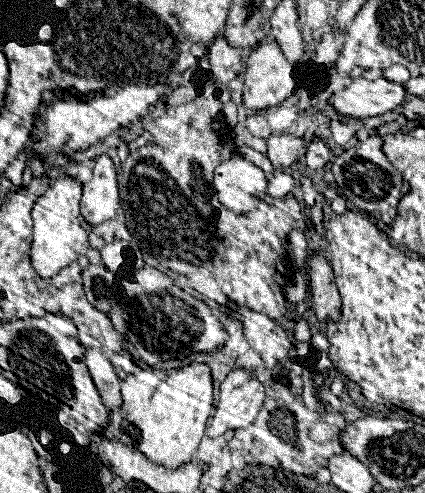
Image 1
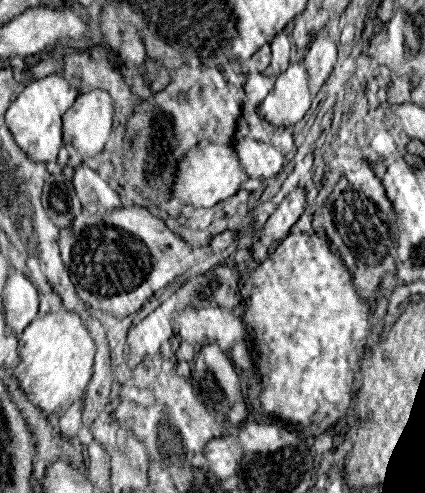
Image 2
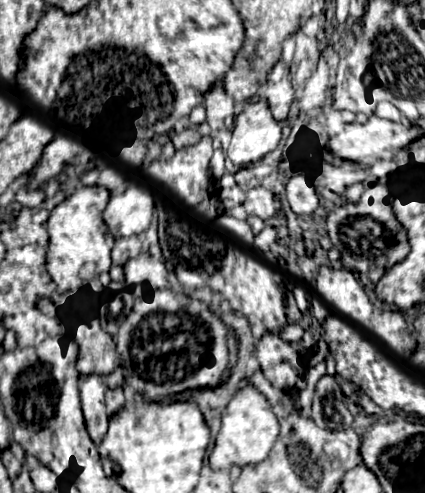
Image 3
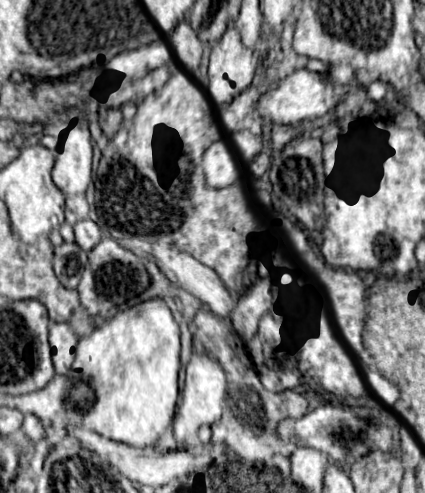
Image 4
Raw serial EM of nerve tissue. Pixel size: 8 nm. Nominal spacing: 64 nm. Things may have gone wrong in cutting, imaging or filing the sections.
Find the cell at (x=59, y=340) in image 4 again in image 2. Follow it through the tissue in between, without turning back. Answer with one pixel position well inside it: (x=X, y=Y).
(x=20, y=303)

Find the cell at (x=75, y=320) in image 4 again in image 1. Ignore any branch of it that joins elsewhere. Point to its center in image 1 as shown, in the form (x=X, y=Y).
(x=123, y=364)

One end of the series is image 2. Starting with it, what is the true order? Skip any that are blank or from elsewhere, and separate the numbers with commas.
2, 3, 1, 4

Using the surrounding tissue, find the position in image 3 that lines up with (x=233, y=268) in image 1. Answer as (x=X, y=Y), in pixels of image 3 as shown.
(x=241, y=279)

